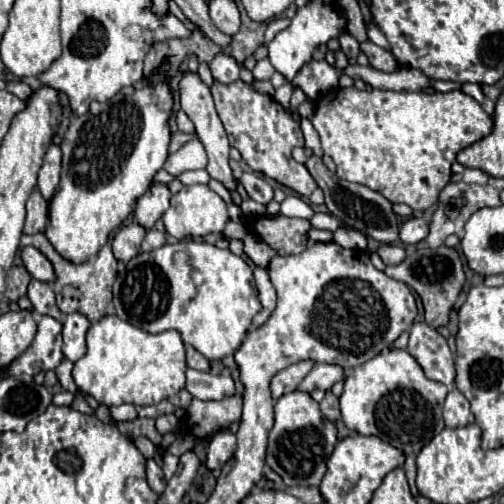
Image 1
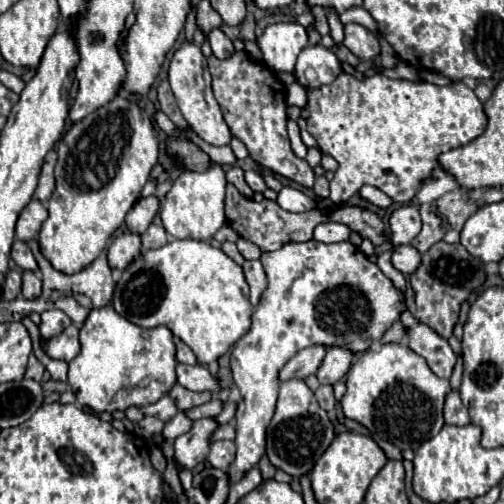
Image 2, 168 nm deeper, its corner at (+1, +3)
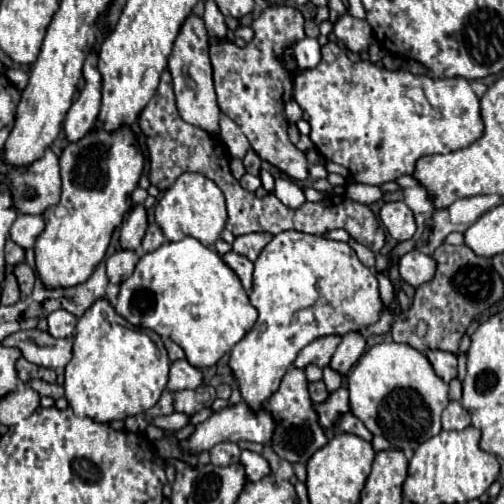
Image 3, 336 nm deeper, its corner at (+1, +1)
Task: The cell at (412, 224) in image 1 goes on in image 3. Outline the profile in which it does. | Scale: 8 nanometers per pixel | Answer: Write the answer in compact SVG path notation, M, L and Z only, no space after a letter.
M394 201L394 203L386 203L380 211L380 219L384 223L384 227L388 229L388 233L398 241L408 241L414 233L416 233L416 221L414 221L414 213L408 209L408 205L404 201Z

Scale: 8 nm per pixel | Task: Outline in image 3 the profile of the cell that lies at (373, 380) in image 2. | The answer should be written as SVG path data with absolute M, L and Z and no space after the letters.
M384 341L370 347L348 375L350 413L358 417L372 435L382 435L404 453L440 433L440 413L448 405L448 385L434 373L422 351L410 345Z

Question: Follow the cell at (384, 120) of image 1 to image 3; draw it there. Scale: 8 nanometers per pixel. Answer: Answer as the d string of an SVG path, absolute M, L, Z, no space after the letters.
M336 43L322 47L322 61L318 67L294 75L294 99L308 115L312 129L310 139L318 153L326 161L334 161L348 169L348 181L332 187L330 195L344 195L350 183L368 183L380 187L388 181L396 181L402 175L412 175L420 157L462 149L480 139L484 133L480 99L474 95L464 77L432 79L404 71L386 71L370 61L352 63Z

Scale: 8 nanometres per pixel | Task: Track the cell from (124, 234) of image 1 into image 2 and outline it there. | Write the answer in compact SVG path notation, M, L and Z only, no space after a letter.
M124 231L108 247L108 265L112 269L124 271L124 267L128 267L128 263L132 263L132 259L138 259L140 253L142 253L140 235Z

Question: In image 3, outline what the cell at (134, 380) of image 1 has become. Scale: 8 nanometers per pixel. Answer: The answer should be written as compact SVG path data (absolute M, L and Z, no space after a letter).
M106 299L96 301L78 319L72 355L74 355L72 361L66 365L64 389L66 389L66 399L78 417L92 417L94 421L110 423L114 419L126 419L130 415L138 415L158 403L168 383L170 359L160 335L128 325L128 321L124 321Z

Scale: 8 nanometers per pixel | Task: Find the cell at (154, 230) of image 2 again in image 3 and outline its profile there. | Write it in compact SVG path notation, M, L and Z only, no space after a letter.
M152 223L152 225L148 227L148 231L146 231L146 237L142 239L142 251L144 251L144 253L156 251L164 241L166 241L166 239L164 239L162 229L160 229L156 223Z

